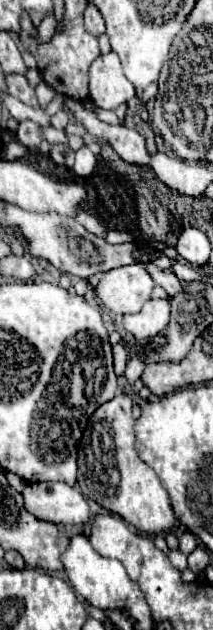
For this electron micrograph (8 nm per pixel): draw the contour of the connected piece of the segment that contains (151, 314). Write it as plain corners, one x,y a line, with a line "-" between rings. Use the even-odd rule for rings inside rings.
151,299
143,305
139,313
123,315
123,327
131,333
139,343
153,339
155,335
163,333
169,325
169,301
165,299

